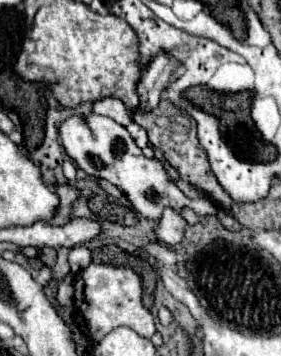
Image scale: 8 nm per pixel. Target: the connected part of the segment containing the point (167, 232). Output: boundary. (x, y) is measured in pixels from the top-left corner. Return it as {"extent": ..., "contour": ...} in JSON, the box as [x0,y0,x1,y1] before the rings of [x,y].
{"extent":[154,208,186,246],"contour":[[[166,208],[162,216],[158,218],[158,226],[154,228],[156,238],[166,244],[166,246],[176,246],[184,242],[184,232],[186,232],[186,220],[180,216],[178,210]]]}

